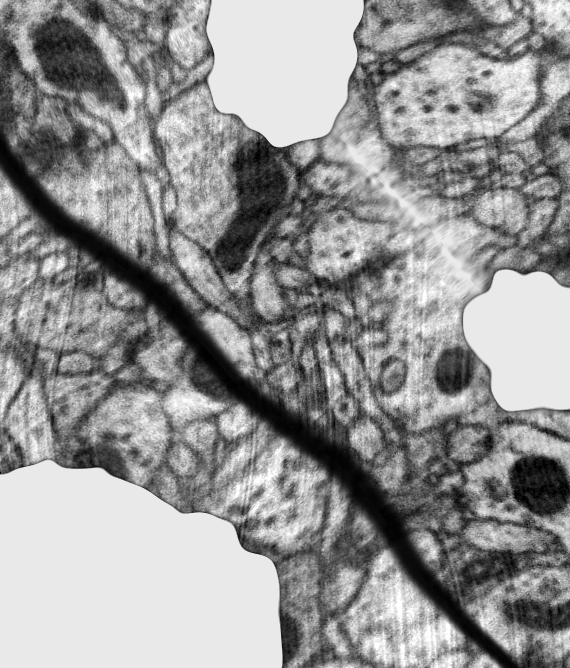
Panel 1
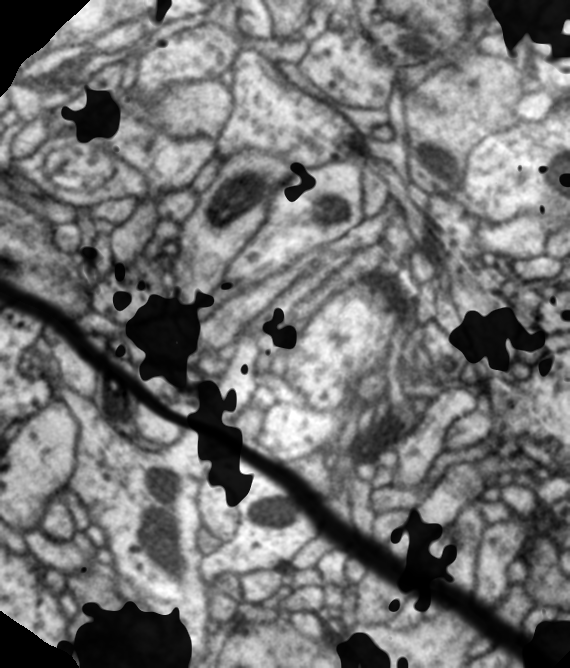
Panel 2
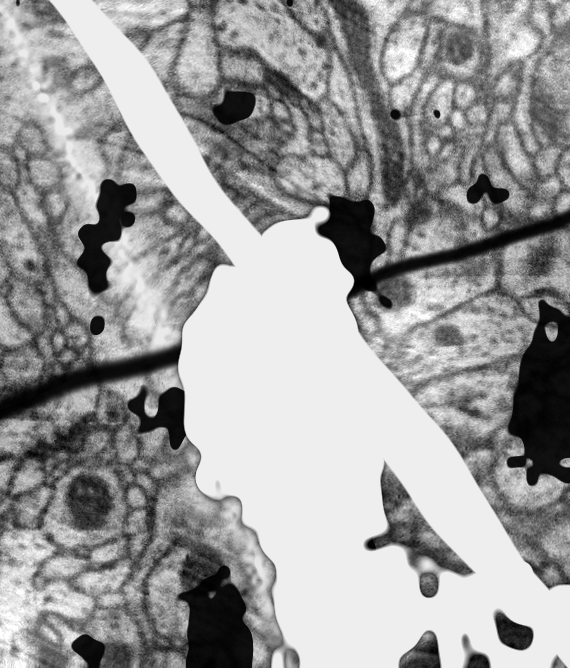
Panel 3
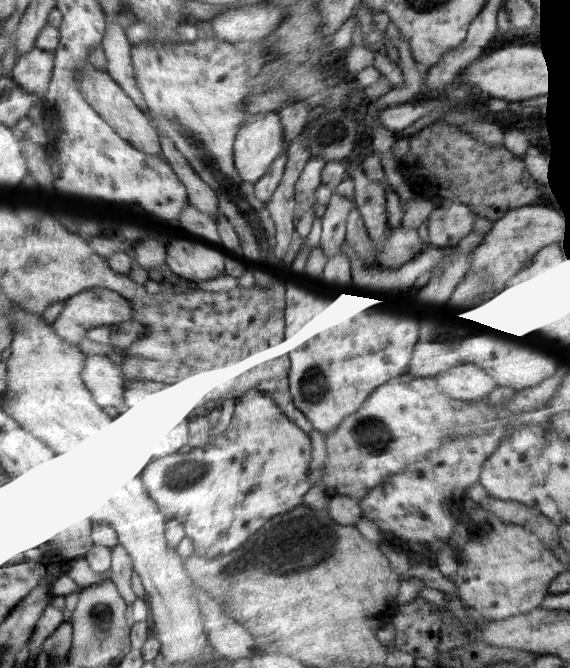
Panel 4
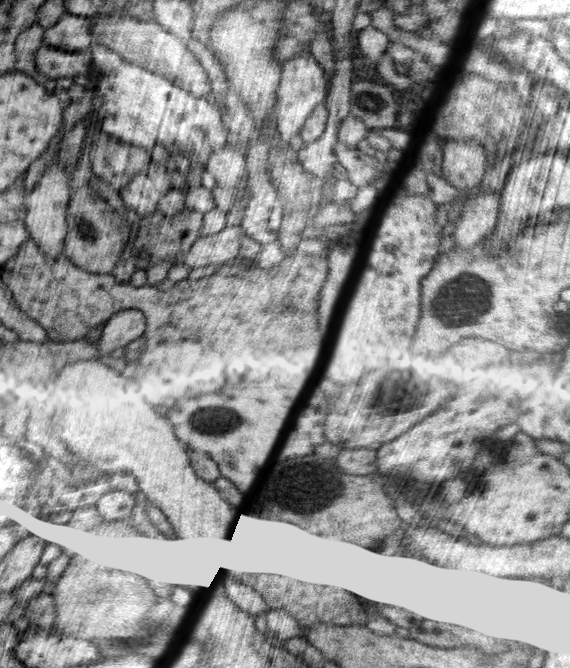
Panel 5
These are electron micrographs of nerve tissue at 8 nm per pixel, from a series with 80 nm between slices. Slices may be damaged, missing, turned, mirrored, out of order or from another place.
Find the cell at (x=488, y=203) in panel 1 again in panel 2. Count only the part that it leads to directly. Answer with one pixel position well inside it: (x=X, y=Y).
(x=457, y=486)

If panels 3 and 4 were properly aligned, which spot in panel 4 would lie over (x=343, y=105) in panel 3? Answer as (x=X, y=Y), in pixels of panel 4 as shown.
(x=210, y=214)

